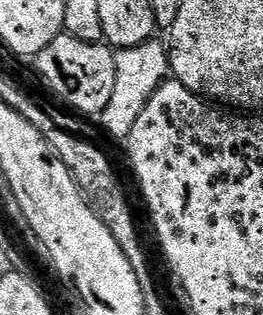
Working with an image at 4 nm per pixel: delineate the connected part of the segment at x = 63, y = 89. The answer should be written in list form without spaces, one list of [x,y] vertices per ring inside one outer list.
[[[66,32],[59,34],[34,59],[40,78],[65,102],[80,114],[103,115],[110,96],[114,96],[116,55],[113,47],[99,42],[78,40]]]

